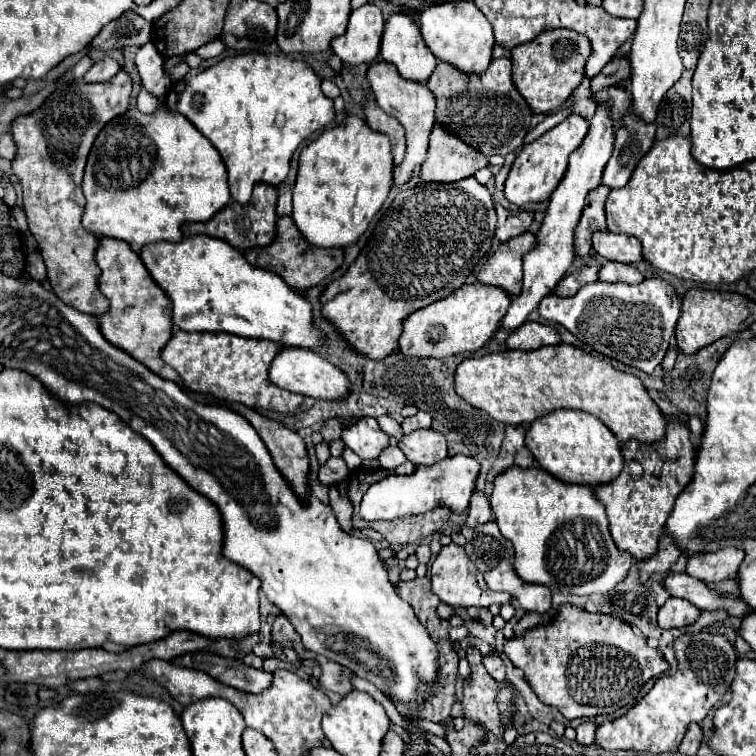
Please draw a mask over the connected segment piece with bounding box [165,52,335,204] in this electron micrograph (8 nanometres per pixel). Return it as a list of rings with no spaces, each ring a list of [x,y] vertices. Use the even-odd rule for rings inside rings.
[[[259,52],[223,58],[199,74],[175,82],[167,92],[165,104],[169,110],[189,118],[195,128],[219,150],[227,166],[231,198],[239,204],[249,202],[251,190],[257,182],[279,186],[289,174],[291,156],[299,144],[335,118],[333,100],[321,92],[321,76],[317,76],[303,60],[291,60],[283,54]]]

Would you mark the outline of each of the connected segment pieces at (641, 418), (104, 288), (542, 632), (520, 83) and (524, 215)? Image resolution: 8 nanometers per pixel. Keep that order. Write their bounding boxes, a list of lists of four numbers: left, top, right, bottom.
[[455,344,667,444],[95,238,205,398],[503,604,669,720],[511,30,591,114],[495,204,533,242]]

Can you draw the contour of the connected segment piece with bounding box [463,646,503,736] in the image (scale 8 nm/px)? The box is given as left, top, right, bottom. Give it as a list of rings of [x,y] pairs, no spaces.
[[[465,648],[467,660],[471,664],[471,682],[463,686],[463,708],[465,718],[485,726],[495,736],[503,736],[503,722],[495,702],[495,690],[501,688],[485,670],[481,654],[477,648]]]

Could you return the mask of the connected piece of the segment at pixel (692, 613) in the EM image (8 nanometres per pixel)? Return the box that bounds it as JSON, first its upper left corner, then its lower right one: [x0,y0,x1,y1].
[659,598,701,628]

